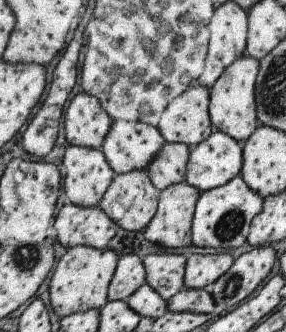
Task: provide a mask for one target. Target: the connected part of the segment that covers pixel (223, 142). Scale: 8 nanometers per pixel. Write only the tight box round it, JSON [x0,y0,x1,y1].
[185,130,243,192]

